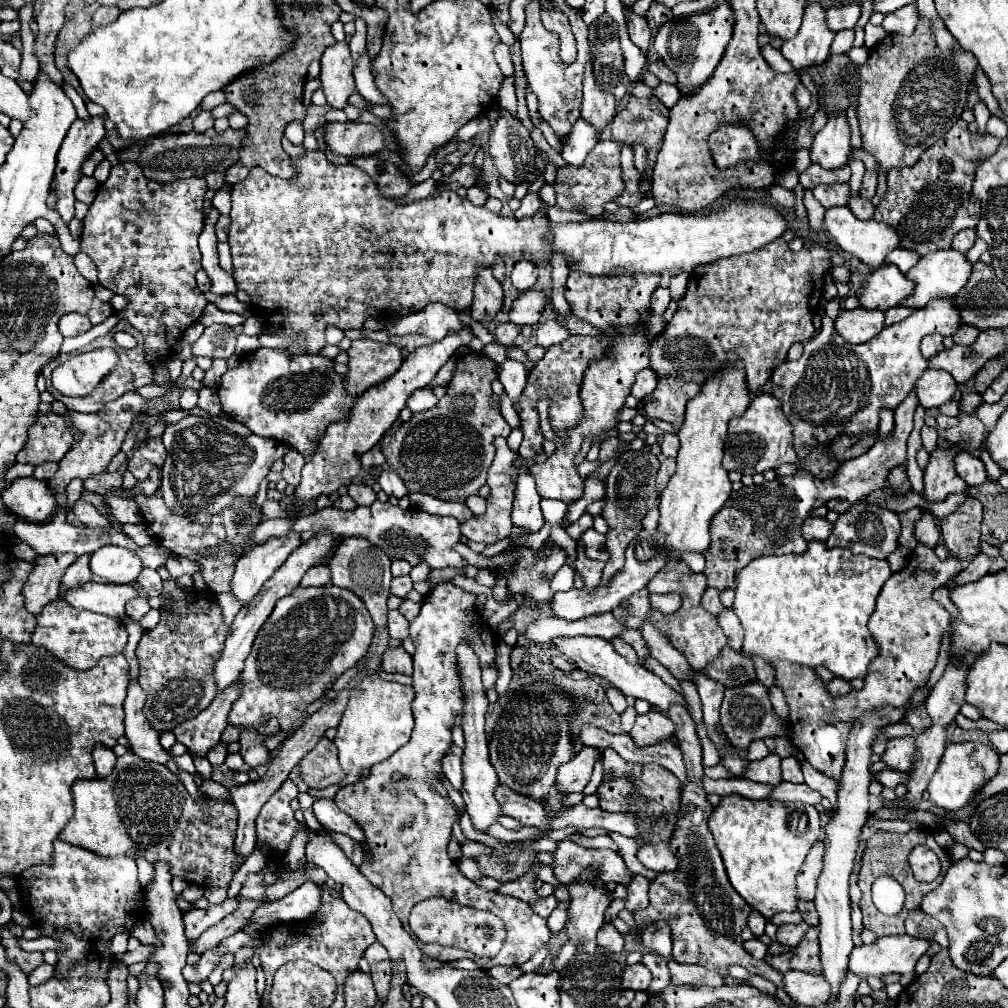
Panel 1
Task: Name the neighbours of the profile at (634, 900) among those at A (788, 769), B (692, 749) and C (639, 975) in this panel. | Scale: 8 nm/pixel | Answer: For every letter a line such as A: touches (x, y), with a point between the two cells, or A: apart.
A: apart
B: touches (647, 898)
C: apart

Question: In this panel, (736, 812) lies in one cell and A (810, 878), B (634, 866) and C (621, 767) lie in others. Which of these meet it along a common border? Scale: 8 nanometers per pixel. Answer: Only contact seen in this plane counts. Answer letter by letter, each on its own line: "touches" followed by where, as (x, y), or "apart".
A: touches (800, 870)
B: apart
C: apart

